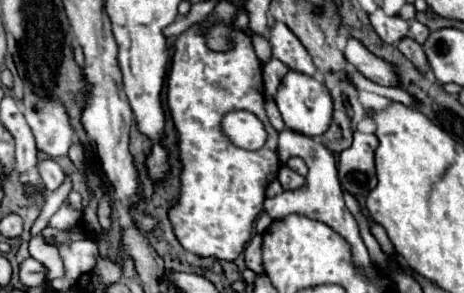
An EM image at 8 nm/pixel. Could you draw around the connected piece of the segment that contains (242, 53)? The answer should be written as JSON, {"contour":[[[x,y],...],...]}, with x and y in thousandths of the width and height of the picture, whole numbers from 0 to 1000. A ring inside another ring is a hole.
{"contour":[[[440,72],[414,85],[379,133],[358,283],[358,352],[384,454],[384,543],[392,556],[388,659],[362,720],[362,747],[401,857],[427,877],[504,891],[526,857],[547,754],[569,713],[573,638],[599,597],[599,447],[582,427],[569,379],[565,215],[547,181],[539,126],[504,99],[500,140],[509,160],[491,181],[461,181],[440,154],[440,113],[422,113],[431,85]],[[517,372],[565,406],[578,447],[578,474],[556,515],[504,502],[478,454],[478,399]]]}

